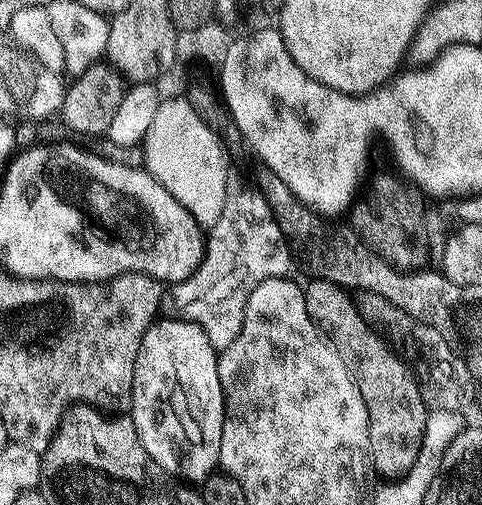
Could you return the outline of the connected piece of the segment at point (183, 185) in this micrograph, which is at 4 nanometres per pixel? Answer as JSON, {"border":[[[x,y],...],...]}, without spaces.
{"border":[[[164,97],[157,108],[157,116],[153,116],[153,124],[149,124],[149,132],[143,137],[145,169],[154,176],[186,208],[199,223],[200,227],[210,228],[217,224],[227,199],[227,154],[219,143],[220,135],[210,130],[205,121],[193,112],[186,97]]]}

